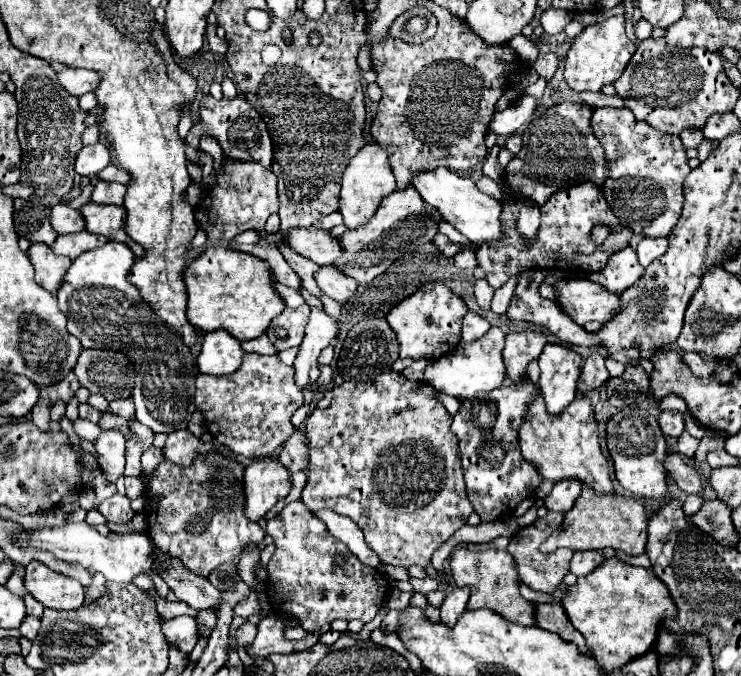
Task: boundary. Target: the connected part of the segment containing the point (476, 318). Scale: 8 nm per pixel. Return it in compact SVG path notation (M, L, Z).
M467 311L465 319L463 319L463 333L461 333L461 345L473 343L477 339L481 339L487 331L489 331L489 321L473 311Z

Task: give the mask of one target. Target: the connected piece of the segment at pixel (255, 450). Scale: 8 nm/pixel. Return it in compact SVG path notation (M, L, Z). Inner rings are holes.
M245 353L241 367L231 375L197 377L195 407L203 415L215 443L243 457L273 455L293 431L291 415L303 405L303 393L295 387L293 367L281 363L279 355Z

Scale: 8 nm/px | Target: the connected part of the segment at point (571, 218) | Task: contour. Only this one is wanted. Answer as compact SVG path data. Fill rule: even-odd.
M579 183L575 187L557 191L541 205L541 227L537 231L535 243L525 243L521 233L517 231L517 215L519 209L515 205L503 205L503 223L507 223L507 239L503 243L483 243L477 251L479 267L485 271L485 279L493 289L499 289L507 283L511 275L519 275L525 269L563 269L563 271L583 271L595 273L607 265L607 259L619 249L627 247L633 233L619 225L613 209L603 197L603 191L595 183ZM595 223L607 223L615 227L611 239L603 243L603 247L595 247L591 243L591 227Z

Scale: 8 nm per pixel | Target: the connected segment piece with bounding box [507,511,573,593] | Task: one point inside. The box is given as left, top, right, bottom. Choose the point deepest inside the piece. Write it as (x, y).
(544, 572)

